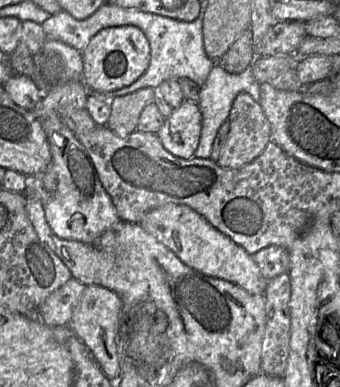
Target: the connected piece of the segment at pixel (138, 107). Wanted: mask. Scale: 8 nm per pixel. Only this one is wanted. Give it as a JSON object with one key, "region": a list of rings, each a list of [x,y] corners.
{"region":[[[145,87],[113,98],[110,101],[111,115],[107,126],[118,135],[136,131],[142,110],[154,102],[157,93],[157,87]]]}

